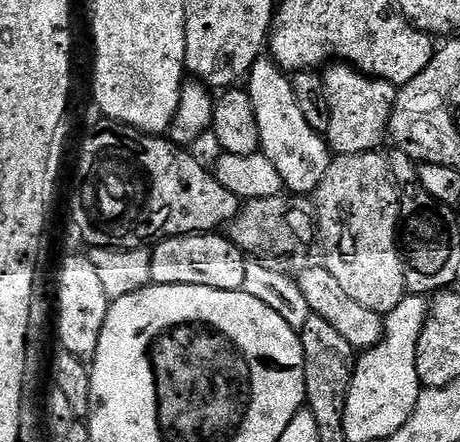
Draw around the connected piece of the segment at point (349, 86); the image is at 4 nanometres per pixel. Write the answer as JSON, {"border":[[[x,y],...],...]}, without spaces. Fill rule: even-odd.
{"border":[[[342,62],[324,67],[321,75],[325,82],[325,96],[329,98],[329,130],[325,139],[332,153],[344,156],[382,149],[383,139],[387,140],[389,136],[396,85],[387,80],[377,80],[374,76],[365,76],[350,64]]]}

